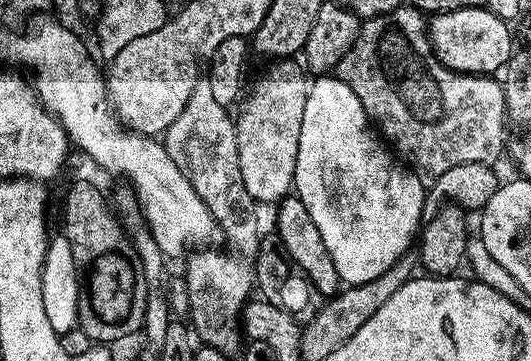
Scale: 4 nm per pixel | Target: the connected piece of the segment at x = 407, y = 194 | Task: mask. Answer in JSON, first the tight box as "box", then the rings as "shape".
{"box":[294,77,426,284],"shape":[[[320,77],[317,79],[320,80],[317,83],[315,80],[308,88],[306,110],[302,113],[304,139],[298,139],[298,161],[294,169],[294,195],[304,195],[306,213],[310,213],[310,217],[314,217],[314,225],[318,225],[318,233],[322,233],[322,241],[326,241],[326,249],[330,249],[330,258],[334,260],[334,269],[338,269],[338,277],[340,278],[341,284],[344,284],[348,279],[375,279],[390,269],[402,256],[409,254],[410,247],[408,246],[411,245],[412,238],[414,238],[414,243],[422,227],[422,207],[426,192],[426,183],[415,171],[405,166],[381,142],[377,132],[370,126],[368,115],[362,109],[362,101],[358,101],[358,97],[354,97],[354,89],[350,89],[350,85],[346,85],[342,80],[335,77]]]}

